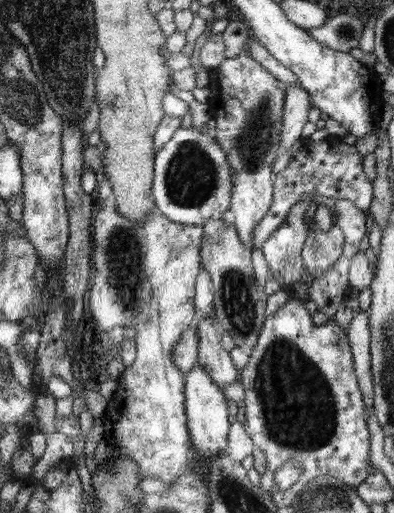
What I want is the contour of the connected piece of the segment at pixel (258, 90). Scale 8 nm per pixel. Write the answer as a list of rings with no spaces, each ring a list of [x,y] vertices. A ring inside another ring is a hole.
[[[240,56],[224,58],[216,67],[210,68],[206,85],[211,90],[208,104],[217,128],[212,133],[223,152],[227,153],[229,168],[233,170],[233,189],[230,210],[235,215],[235,226],[241,243],[253,250],[254,234],[259,222],[270,211],[273,193],[273,171],[271,165],[286,151],[281,147],[282,112],[285,97],[277,85],[280,81],[252,57]]]

